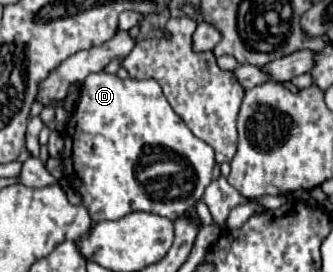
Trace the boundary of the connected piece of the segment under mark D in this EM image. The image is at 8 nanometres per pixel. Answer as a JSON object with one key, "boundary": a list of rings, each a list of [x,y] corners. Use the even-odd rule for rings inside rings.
{"boundary":[[[105,71],[89,75],[81,85],[81,99],[67,123],[67,129],[69,131],[65,131],[65,149],[61,153],[63,173],[65,173],[67,183],[81,195],[81,199],[83,199],[85,207],[89,209],[91,219],[95,223],[105,221],[105,219],[121,219],[135,211],[155,213],[155,215],[175,221],[175,219],[179,219],[179,215],[183,215],[189,207],[193,207],[203,197],[205,187],[211,183],[211,173],[215,167],[213,149],[189,131],[189,127],[183,123],[183,119],[167,103],[165,95],[155,79],[131,79],[131,77],[119,79],[117,75],[111,75]],[[143,145],[163,145],[169,151],[173,151],[175,155],[179,155],[195,173],[193,175],[195,179],[189,177],[189,183],[187,183],[193,191],[167,193],[161,197],[151,195],[135,177],[135,169],[139,163],[139,151]]]}

